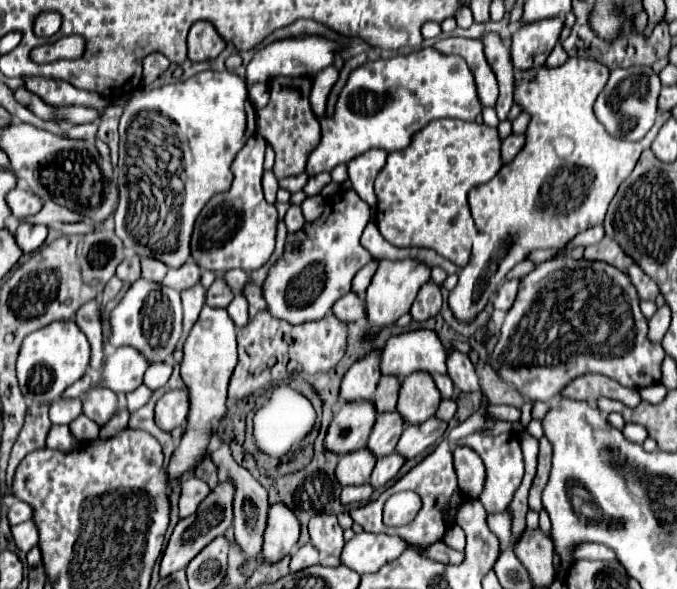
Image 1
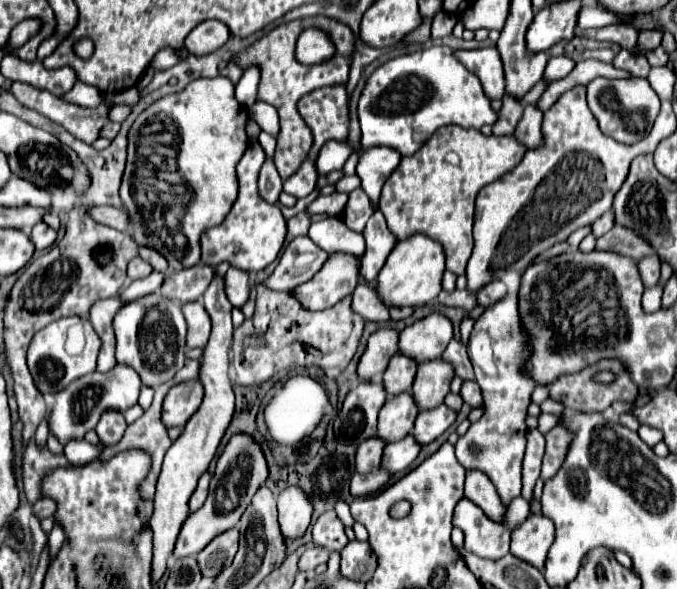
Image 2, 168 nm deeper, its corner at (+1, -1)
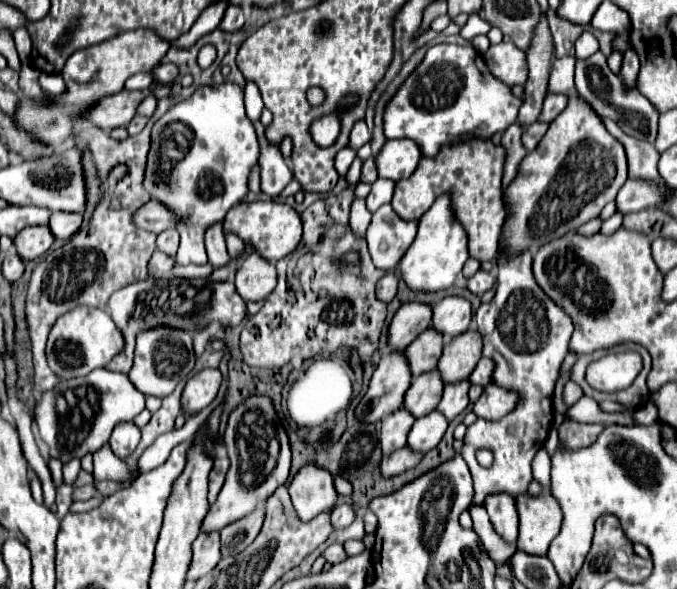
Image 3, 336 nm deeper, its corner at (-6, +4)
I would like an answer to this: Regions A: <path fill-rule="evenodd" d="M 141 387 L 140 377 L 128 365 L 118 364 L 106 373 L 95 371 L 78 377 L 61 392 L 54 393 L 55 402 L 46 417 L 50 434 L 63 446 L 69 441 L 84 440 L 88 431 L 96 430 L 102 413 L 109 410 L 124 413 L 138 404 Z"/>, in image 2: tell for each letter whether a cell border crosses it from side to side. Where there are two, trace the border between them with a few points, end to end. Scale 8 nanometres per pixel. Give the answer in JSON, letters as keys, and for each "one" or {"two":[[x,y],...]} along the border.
{"A":"one"}

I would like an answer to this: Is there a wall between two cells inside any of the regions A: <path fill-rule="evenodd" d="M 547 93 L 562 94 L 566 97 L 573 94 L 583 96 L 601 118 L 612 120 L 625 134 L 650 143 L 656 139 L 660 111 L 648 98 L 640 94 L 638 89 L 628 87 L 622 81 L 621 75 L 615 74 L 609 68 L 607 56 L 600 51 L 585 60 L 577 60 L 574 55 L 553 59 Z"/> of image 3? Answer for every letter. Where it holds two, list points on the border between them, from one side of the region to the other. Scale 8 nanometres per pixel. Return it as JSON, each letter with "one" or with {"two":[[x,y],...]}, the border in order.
{"A":{"two":[[576,59],[574,63],[574,87],[576,93]]}}

